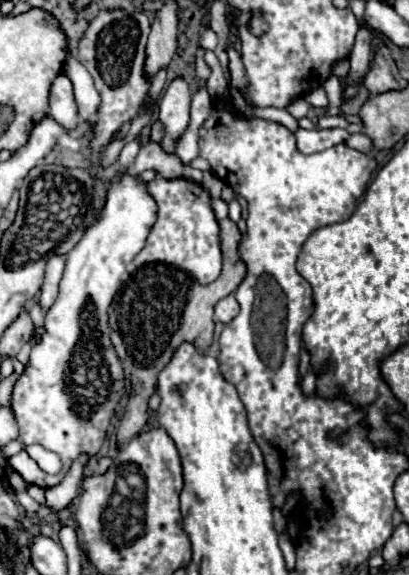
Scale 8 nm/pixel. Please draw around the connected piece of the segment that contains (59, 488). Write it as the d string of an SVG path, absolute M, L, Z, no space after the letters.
M87 455L77 459L75 465L65 475L65 479L59 485L49 487L45 491L45 505L51 511L55 511L55 513L63 511L79 495L79 487L81 487L81 481L83 481L83 465L87 463L87 459L89 459Z

